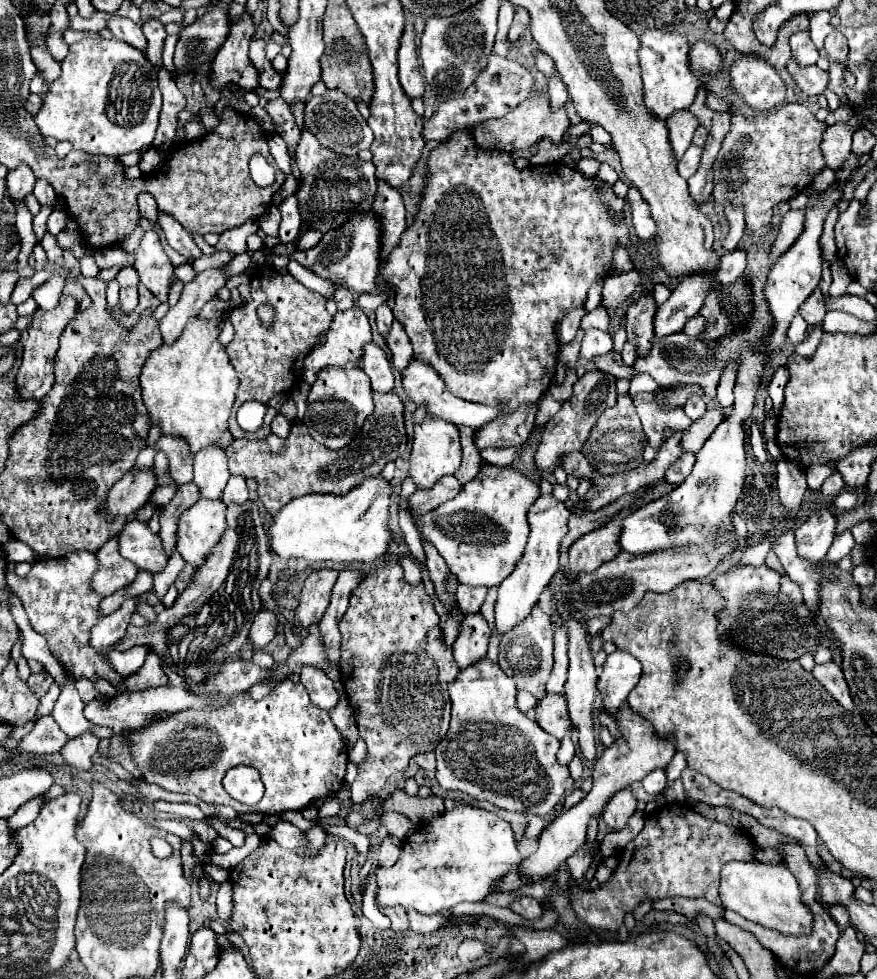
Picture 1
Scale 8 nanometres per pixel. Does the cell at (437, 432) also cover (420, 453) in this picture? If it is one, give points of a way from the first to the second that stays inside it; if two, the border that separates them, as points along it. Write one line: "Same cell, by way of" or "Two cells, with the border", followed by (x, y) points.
Same cell, by way of (431, 443)

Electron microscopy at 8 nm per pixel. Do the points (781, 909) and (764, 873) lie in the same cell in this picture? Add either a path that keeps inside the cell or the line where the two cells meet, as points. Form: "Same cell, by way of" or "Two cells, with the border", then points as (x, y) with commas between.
Same cell, by way of (770, 894)

